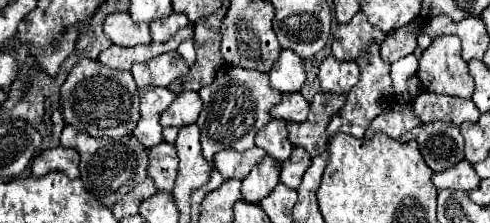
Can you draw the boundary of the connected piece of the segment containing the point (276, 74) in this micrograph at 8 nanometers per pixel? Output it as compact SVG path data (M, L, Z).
M282 51L270 71L270 85L282 93L296 93L306 81L304 61L290 51Z

